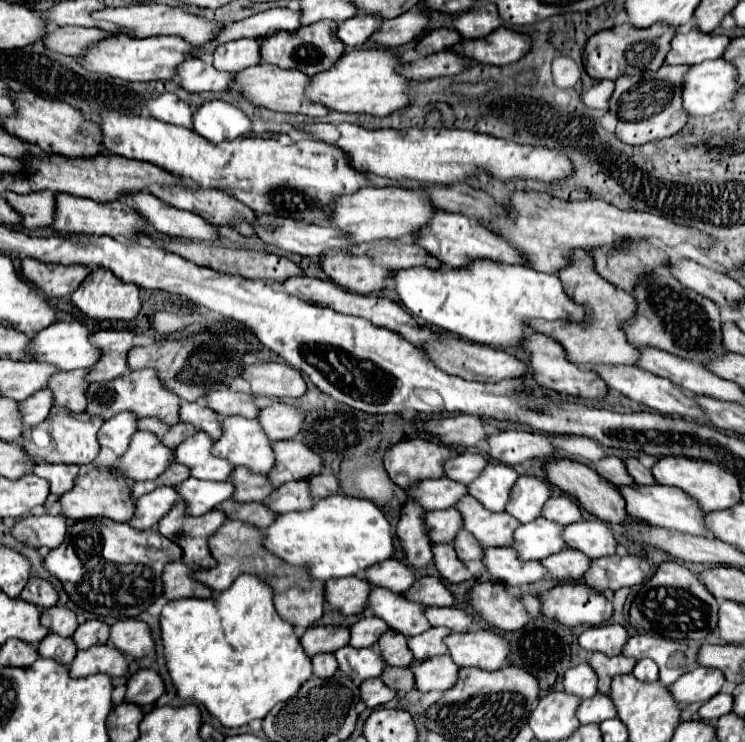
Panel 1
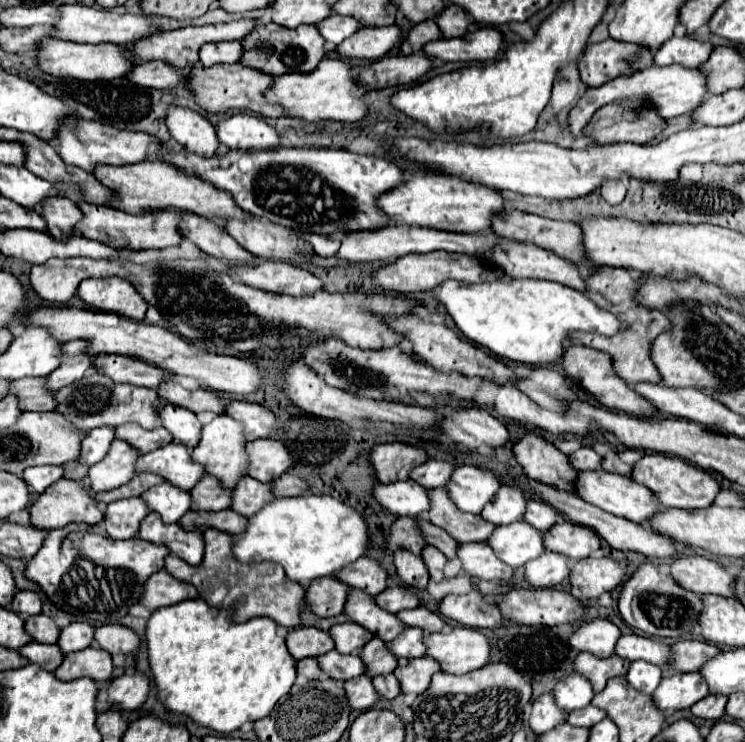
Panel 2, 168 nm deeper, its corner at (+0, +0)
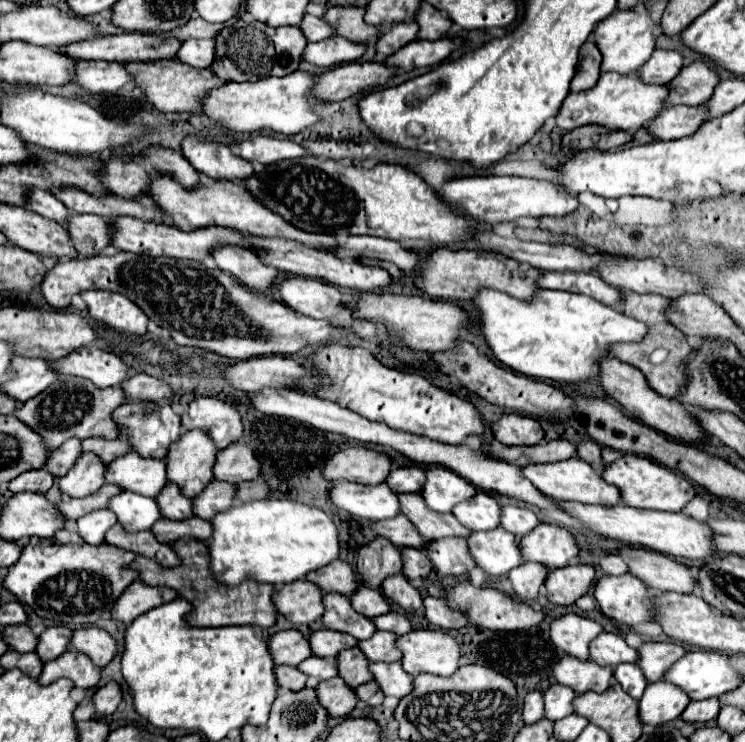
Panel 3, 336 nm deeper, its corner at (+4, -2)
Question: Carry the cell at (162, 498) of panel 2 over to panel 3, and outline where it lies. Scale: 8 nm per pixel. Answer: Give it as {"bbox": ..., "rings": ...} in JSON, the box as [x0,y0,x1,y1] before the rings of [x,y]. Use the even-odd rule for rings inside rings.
{"bbox":[107,492,161,532],"rings":[[[121,492],[115,494],[107,508],[115,512],[117,522],[123,526],[125,532],[137,532],[137,530],[149,530],[161,516],[159,508],[153,498],[139,496],[133,492]]]}

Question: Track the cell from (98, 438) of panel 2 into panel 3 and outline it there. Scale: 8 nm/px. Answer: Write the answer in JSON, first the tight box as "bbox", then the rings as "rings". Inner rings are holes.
{"bbox":[43,438,81,476],"rings":[[[71,438],[61,448],[51,450],[51,456],[47,456],[47,464],[43,466],[53,476],[65,476],[65,472],[75,464],[75,460],[81,456],[81,440]]]}

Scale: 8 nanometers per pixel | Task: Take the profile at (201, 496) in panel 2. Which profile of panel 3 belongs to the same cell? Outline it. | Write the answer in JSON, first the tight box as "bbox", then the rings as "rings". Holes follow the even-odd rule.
{"bbox":[155,484,193,520],"rings":[[[167,484],[167,488],[163,488],[161,496],[157,496],[155,502],[159,502],[159,512],[163,512],[161,518],[185,520],[185,518],[193,516],[193,512],[191,512],[193,500],[181,496],[181,492],[175,484]]]}

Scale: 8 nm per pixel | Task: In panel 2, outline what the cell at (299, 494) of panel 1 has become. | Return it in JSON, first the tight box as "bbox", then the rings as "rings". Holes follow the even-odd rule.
{"bbox":[231,476,277,516],"rings":[[[251,476],[243,478],[243,482],[239,482],[235,486],[235,496],[233,496],[233,504],[231,510],[243,514],[243,516],[253,516],[257,514],[267,502],[273,502],[277,496],[273,492],[271,484],[263,484]]]}

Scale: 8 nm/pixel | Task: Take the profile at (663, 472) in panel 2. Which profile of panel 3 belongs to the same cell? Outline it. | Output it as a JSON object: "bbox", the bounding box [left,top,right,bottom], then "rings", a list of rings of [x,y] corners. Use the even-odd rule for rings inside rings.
{"bbox":[601,454,695,512],"rings":[[[625,454],[619,460],[607,464],[605,470],[601,472],[601,476],[607,484],[617,486],[621,492],[621,502],[625,506],[633,506],[633,508],[681,512],[681,508],[695,496],[695,488],[691,486],[691,482],[685,476],[671,472],[669,468],[665,468],[649,458],[637,456],[637,454]]]}

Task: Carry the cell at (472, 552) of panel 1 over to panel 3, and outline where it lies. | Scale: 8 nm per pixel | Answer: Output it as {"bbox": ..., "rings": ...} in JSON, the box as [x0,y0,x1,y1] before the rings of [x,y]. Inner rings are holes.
{"bbox":[369,514,429,548],"rings":[[[403,514],[395,516],[395,518],[371,522],[369,528],[371,528],[377,536],[383,536],[383,538],[391,540],[397,548],[401,548],[401,546],[425,548],[425,544],[429,544]]]}

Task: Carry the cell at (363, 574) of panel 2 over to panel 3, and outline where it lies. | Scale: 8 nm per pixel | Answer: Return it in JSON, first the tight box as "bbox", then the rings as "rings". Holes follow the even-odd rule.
{"bbox":[305,560,357,596],"rings":[[[333,560],[327,568],[319,568],[319,572],[311,572],[305,580],[319,586],[323,592],[339,592],[351,596],[357,590],[357,578],[347,562]]]}

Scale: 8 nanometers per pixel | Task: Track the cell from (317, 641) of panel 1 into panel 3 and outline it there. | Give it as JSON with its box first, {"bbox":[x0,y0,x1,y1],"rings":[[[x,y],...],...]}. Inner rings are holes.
{"bbox":[269,630,311,666],"rings":[[[283,630],[269,638],[269,652],[275,664],[299,666],[301,660],[311,656],[309,640],[297,630]]]}

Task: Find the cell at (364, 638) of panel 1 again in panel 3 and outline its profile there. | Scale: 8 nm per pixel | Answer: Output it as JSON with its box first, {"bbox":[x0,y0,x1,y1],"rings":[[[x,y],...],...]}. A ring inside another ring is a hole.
{"bbox":[309,630,357,658],"rings":[[[317,630],[309,636],[309,644],[315,656],[319,658],[335,658],[341,650],[345,648],[353,648],[357,644],[357,640],[349,634],[343,632],[335,632],[335,630]]]}

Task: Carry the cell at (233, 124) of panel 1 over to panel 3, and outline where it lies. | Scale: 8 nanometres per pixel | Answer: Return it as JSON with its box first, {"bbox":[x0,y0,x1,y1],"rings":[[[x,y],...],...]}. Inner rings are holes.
{"bbox":[233,136,307,164],"rings":[[[257,136],[245,142],[237,142],[233,146],[233,152],[249,162],[257,160],[259,164],[273,164],[285,158],[299,158],[307,154],[303,146],[291,140],[279,140],[279,138],[267,138],[267,136]]]}

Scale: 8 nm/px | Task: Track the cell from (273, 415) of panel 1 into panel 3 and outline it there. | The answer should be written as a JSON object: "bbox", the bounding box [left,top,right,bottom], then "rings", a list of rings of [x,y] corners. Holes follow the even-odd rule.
{"bbox":[181,398,241,450],"rings":[[[195,398],[181,414],[183,430],[205,430],[213,444],[221,450],[241,438],[241,416],[233,404],[217,398]]]}

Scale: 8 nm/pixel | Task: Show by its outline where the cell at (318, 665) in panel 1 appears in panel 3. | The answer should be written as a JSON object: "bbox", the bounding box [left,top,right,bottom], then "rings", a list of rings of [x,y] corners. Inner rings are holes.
{"bbox":[275,666,307,692],"rings":[[[275,666],[275,680],[279,688],[289,688],[297,692],[305,688],[307,676],[303,676],[303,672],[299,672],[295,666]]]}

